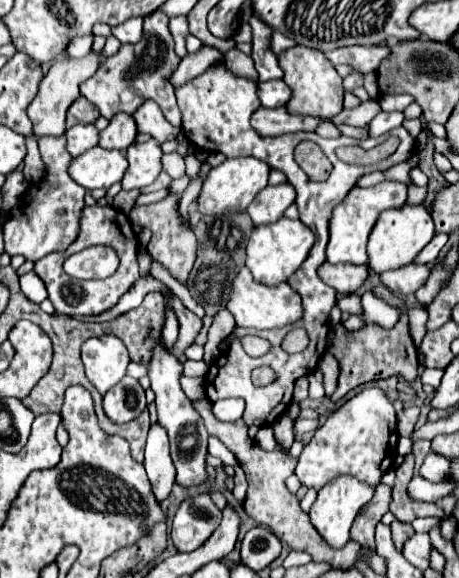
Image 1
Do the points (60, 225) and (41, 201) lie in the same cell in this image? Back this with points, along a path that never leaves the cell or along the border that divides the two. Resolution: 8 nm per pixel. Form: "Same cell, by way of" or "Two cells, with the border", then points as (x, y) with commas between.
Same cell, by way of (49, 215)

